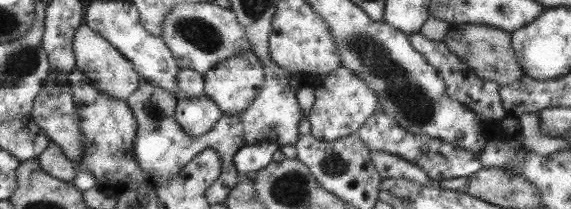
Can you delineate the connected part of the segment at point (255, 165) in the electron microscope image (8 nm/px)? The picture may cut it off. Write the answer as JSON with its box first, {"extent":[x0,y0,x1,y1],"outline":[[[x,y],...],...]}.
{"extent":[233,142,281,175],"outline":[[[260,142],[258,144],[244,146],[233,156],[237,172],[246,175],[254,174],[262,170],[272,162],[272,155],[281,148],[276,143]]]}

